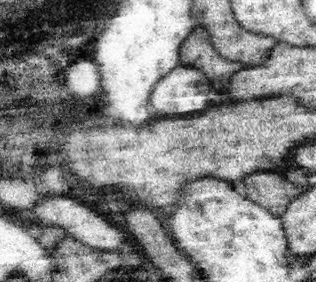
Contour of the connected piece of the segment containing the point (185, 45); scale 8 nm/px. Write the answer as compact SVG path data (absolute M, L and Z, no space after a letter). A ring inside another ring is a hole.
M198 26L190 32L190 36L182 42L180 52L182 52L180 66L196 68L196 70L204 72L210 78L214 90L226 88L226 84L230 82L230 76L244 68L244 64L224 60L214 50L212 40L210 40L210 32L204 26Z

